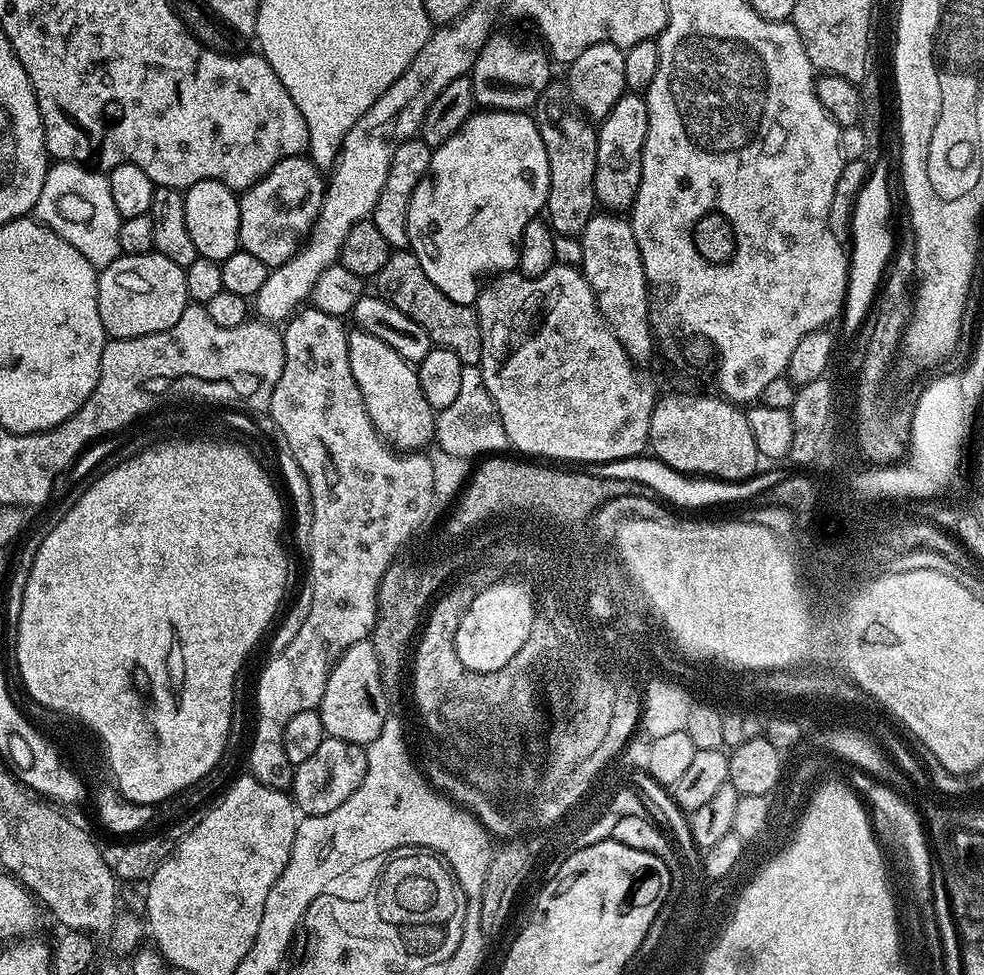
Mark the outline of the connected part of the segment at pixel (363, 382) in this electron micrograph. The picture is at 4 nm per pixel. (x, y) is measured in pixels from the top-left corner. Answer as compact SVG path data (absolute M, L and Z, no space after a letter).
M359 330L349 331L348 353L350 374L358 382L358 390L364 399L366 414L376 428L381 440L396 450L424 450L433 443L436 416L422 394L416 368L403 360L382 338Z

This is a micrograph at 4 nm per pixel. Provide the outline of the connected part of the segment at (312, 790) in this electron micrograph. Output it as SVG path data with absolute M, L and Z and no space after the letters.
M328 736L313 756L306 758L306 762L295 765L290 795L304 816L330 814L330 810L338 810L338 806L342 806L342 802L346 802L346 798L358 790L366 773L368 753L361 745Z

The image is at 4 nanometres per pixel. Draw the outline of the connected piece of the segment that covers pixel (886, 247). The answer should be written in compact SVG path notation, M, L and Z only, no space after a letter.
M879 162L871 167L868 180L859 191L852 211L847 294L844 296L844 308L840 315L842 330L850 336L860 330L858 328L868 312L871 313L895 249L890 226L892 200L888 186L888 170L884 165L885 163Z

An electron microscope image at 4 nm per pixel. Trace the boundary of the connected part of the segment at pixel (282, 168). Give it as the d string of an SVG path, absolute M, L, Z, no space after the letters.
M307 155L282 158L257 184L239 193L240 248L254 254L254 258L258 258L269 270L294 258L316 224L322 210L325 187L326 180L321 169Z

